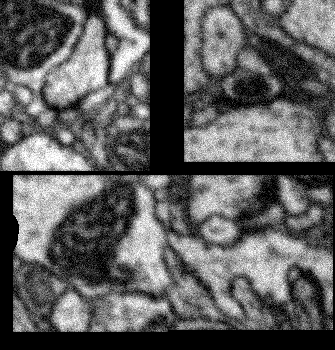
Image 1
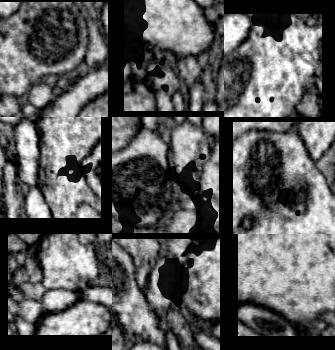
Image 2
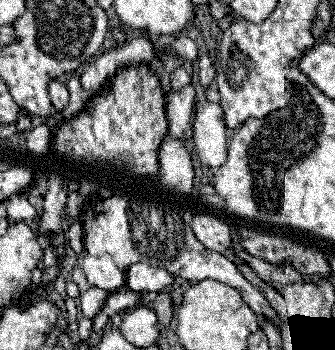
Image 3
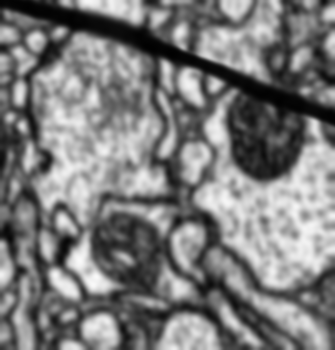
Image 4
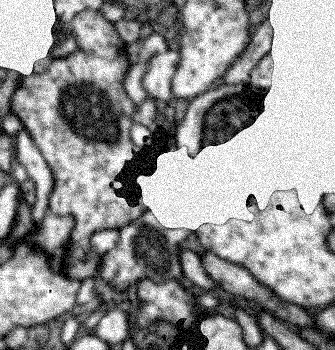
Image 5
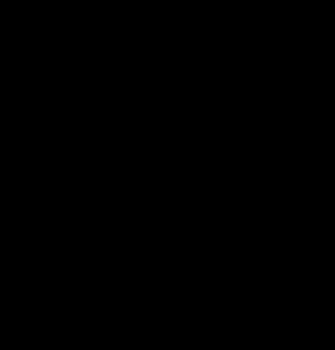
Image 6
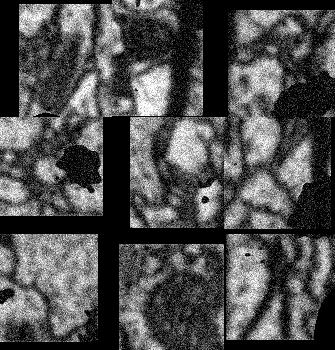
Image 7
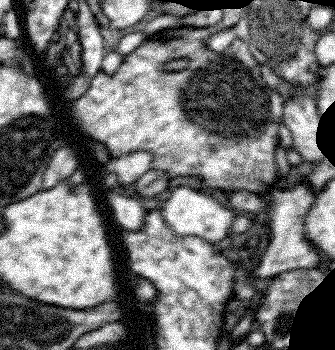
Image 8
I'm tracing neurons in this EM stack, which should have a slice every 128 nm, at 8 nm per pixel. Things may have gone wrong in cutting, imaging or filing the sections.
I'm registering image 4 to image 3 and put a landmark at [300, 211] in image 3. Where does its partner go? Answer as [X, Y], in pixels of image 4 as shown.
[286, 216]

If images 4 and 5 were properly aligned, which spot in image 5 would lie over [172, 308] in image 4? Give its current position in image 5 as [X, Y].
[193, 306]

